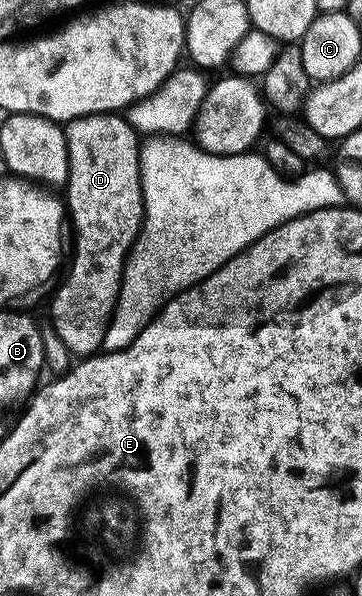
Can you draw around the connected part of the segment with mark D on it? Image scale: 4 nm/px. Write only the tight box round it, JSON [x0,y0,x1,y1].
[51,112,143,356]

